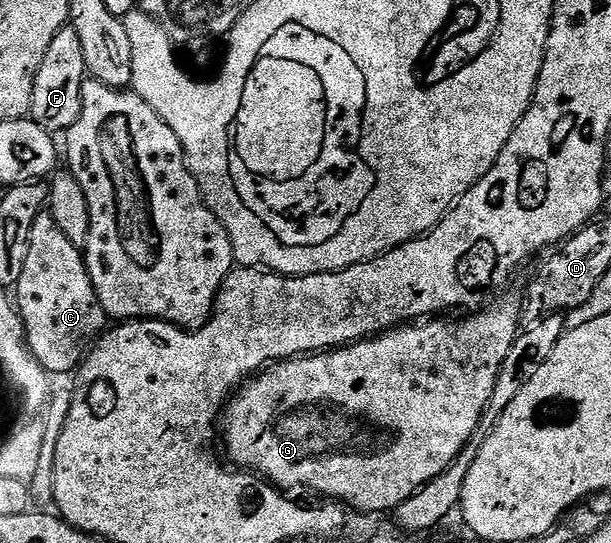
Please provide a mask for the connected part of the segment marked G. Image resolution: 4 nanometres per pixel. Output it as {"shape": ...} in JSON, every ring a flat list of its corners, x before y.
{"shape":[[503,296,496,304,488,303,482,310,472,311,464,320,451,320,455,318,424,318,418,322,408,322,398,328,392,328,385,332,380,332,377,336,372,336,366,340,356,340,354,344,345,344,342,348,333,348,325,352,317,352,305,356,297,356,293,360,281,360,272,363,270,366,262,369,258,374,246,379,239,385,237,391,227,401,221,413,221,425,223,424,223,432,221,428,221,440,223,436,223,444,227,447,227,452,231,455,230,463,238,466,240,469,248,472,254,472,263,477,264,480,275,485,280,490,291,490,287,488,312,488,315,492,320,492,320,497,326,498,331,502,338,502,348,509,356,508,359,512,387,512,390,513,397,506,401,506,401,502,405,502,412,494,418,492,419,489,426,486,433,478,437,478,437,474,445,471,452,462,457,458,459,451,464,448,470,441,473,433,478,432,479,423,483,417,485,406,489,402,489,398,493,398,493,386,497,382,497,374,501,370,501,362,505,362,505,357,509,355,509,350,513,350,513,342,518,338,521,331,521,300,516,296]]}

